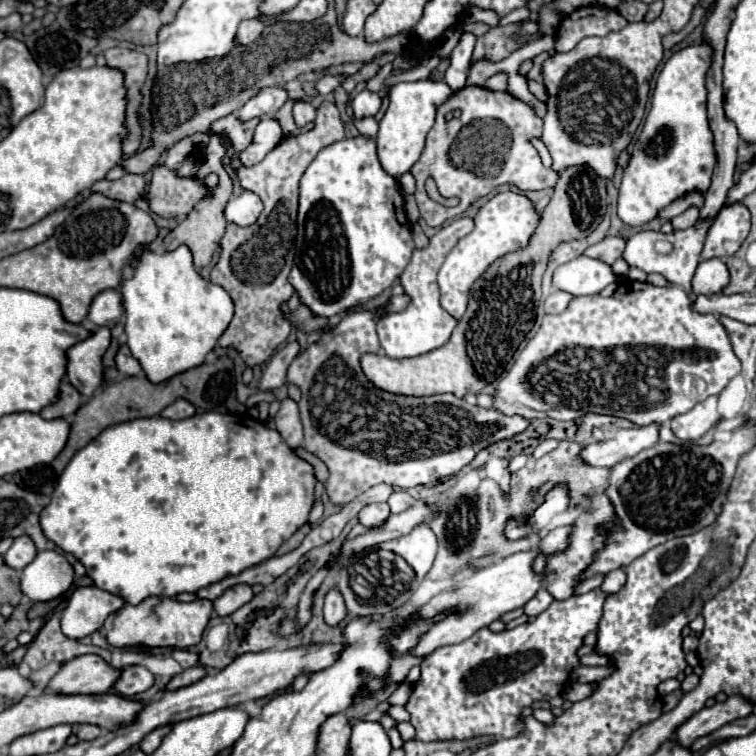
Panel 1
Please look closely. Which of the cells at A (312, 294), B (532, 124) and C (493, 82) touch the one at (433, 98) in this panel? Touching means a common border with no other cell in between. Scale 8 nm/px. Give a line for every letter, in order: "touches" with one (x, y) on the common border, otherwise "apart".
A: touches (381, 164)
B: touches (429, 130)
C: apart

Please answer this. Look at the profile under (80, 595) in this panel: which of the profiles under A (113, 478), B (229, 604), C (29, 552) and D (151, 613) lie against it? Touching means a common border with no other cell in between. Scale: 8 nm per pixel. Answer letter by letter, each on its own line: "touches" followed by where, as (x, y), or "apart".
A: touches (110, 592)
B: apart
C: apart
D: touches (110, 614)

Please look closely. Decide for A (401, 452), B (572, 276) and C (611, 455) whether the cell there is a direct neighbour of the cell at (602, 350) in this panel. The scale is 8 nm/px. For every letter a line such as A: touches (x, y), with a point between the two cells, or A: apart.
A: touches (512, 414)
B: touches (588, 294)
C: touches (646, 425)

